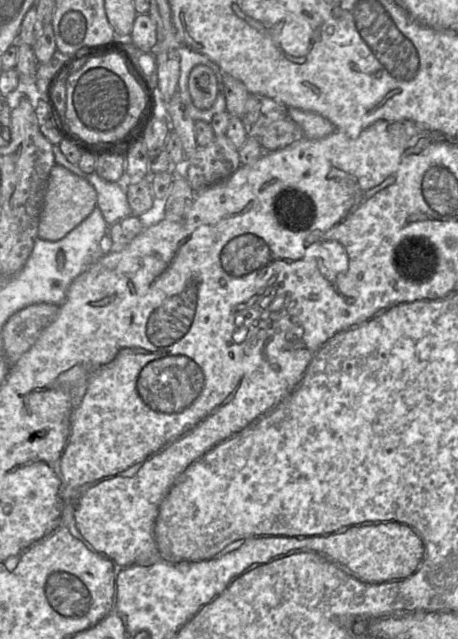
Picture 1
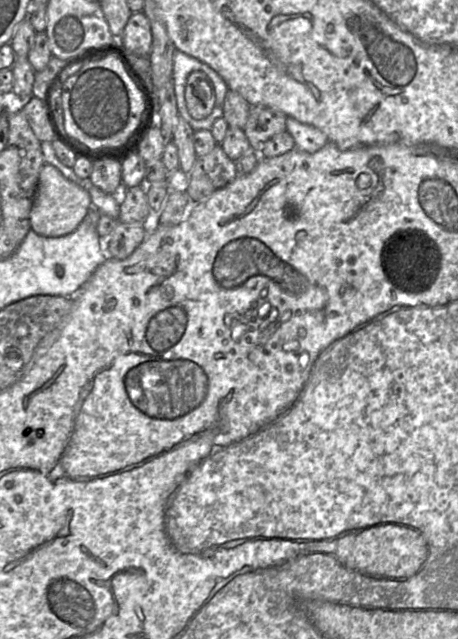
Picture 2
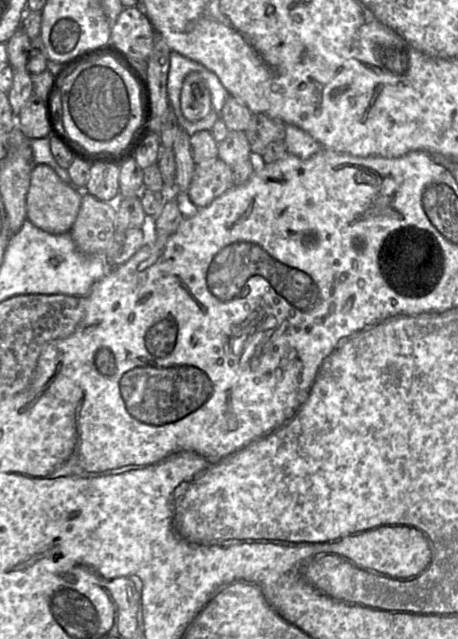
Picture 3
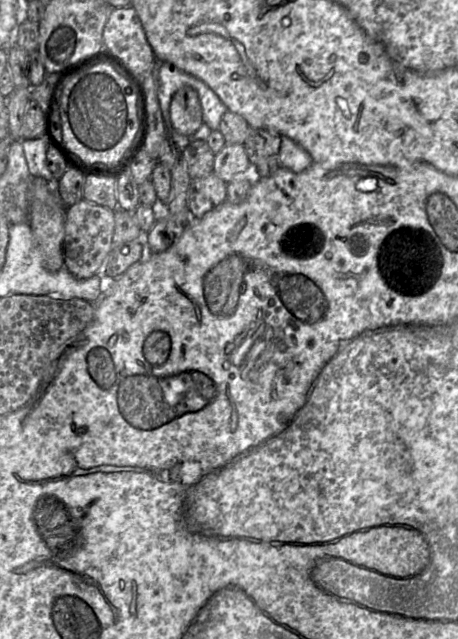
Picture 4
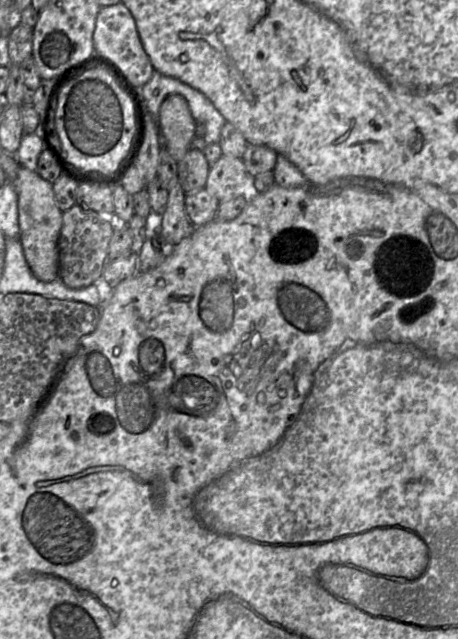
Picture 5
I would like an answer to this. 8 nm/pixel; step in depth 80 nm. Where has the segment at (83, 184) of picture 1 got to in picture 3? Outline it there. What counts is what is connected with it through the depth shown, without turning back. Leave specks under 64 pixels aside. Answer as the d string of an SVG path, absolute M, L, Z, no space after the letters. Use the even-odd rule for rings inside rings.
M35 165L26 197L27 218L37 228L50 234L67 233L77 218L84 193L85 188L77 189L71 184L66 184L50 166Z

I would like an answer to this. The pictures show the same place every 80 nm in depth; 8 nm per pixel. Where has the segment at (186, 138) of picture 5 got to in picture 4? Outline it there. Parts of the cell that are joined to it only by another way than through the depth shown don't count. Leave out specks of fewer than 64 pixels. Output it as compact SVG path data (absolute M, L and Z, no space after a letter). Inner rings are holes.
M191 87L180 88L172 97L169 117L172 129L180 136L192 136L203 124L198 93Z

